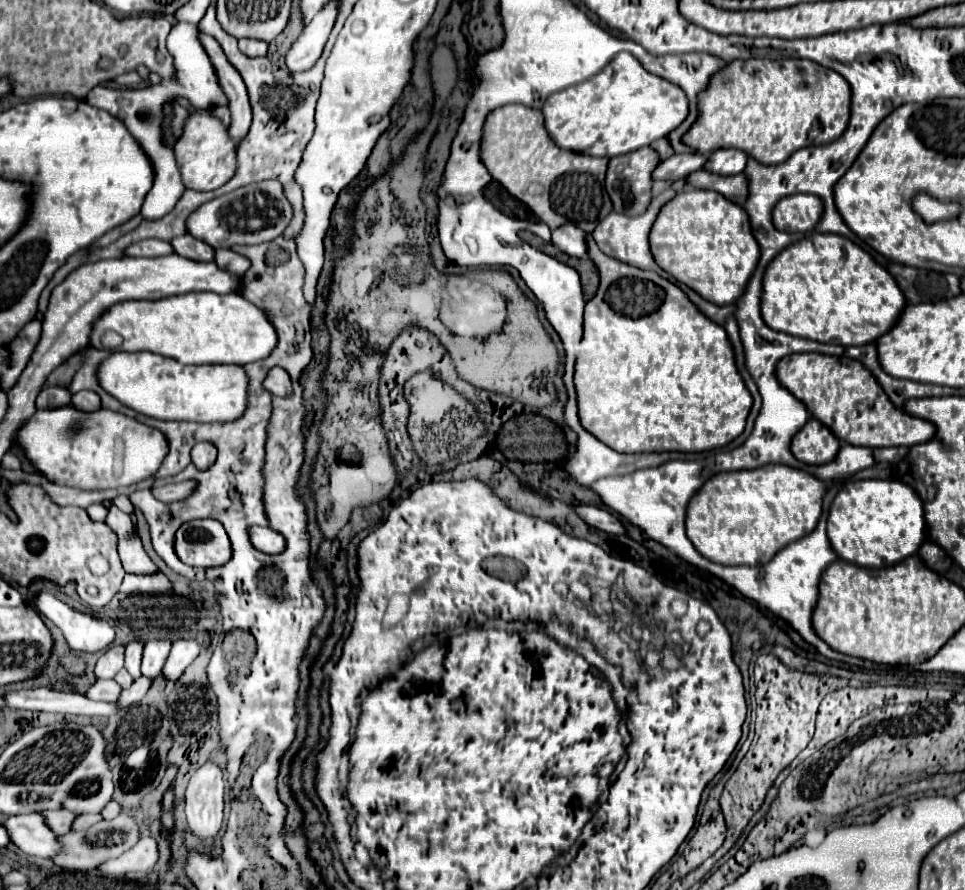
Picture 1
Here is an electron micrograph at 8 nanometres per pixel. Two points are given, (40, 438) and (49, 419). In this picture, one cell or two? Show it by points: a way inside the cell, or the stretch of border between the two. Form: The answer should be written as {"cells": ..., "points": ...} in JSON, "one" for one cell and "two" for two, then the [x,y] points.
{"cells":"one","points":[[44,428]]}

